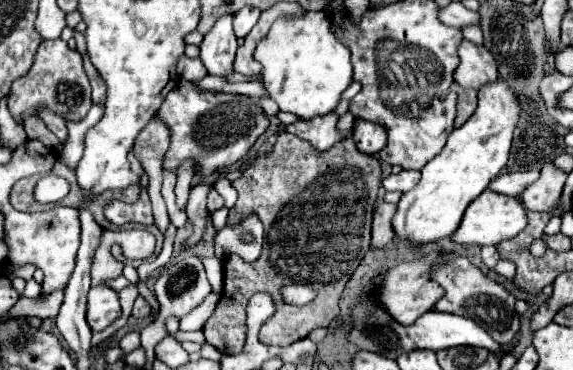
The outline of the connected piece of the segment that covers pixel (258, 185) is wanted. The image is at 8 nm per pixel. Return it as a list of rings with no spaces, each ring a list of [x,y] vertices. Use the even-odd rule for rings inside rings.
[[[281,132],[271,154],[257,158],[243,172],[243,178],[233,182],[239,198],[231,208],[231,220],[239,214],[257,214],[267,236],[259,260],[249,264],[235,254],[225,258],[223,298],[203,328],[207,342],[221,354],[239,354],[246,341],[247,300],[257,292],[267,292],[277,308],[261,328],[263,344],[289,346],[308,337],[315,326],[329,326],[339,314],[337,300],[345,282],[371,244],[371,216],[379,186],[381,162],[359,152],[351,138],[319,154],[309,142]],[[293,276],[307,276],[307,282],[317,282],[319,296],[311,306],[297,308],[279,302],[279,286],[295,282]]]

